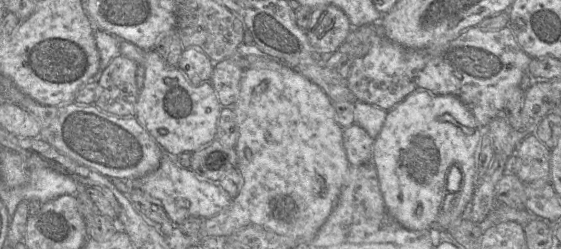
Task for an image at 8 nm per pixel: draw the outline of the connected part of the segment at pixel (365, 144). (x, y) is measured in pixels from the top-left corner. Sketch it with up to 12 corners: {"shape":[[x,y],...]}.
{"shape":[[357,124],[343,128],[349,164],[372,161],[374,140]]}

